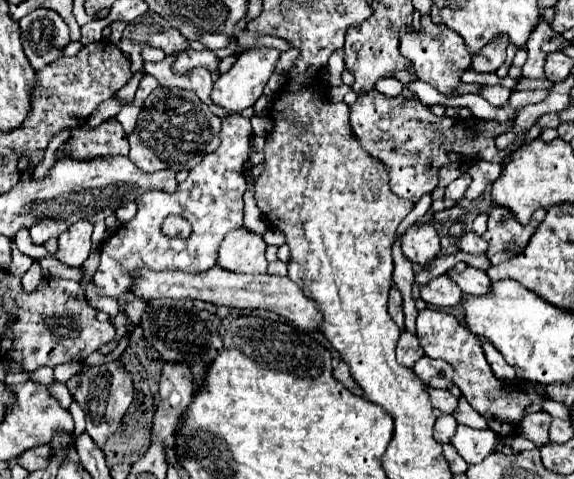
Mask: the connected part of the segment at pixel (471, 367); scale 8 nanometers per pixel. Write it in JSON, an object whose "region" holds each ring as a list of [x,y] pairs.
{"region":[[[437,308],[419,310],[419,314],[417,314],[417,338],[419,338],[419,344],[423,346],[427,356],[443,358],[445,362],[453,364],[453,368],[455,368],[453,384],[459,386],[463,396],[469,400],[469,404],[487,418],[489,428],[495,430],[499,436],[511,434],[509,422],[513,426],[517,426],[523,418],[523,408],[527,408],[531,402],[529,402],[529,398],[515,398],[515,388],[501,384],[493,376],[493,372],[487,366],[487,360],[483,356],[481,340],[469,328],[459,324],[459,320],[453,314],[447,314],[447,312],[437,310]]]}

